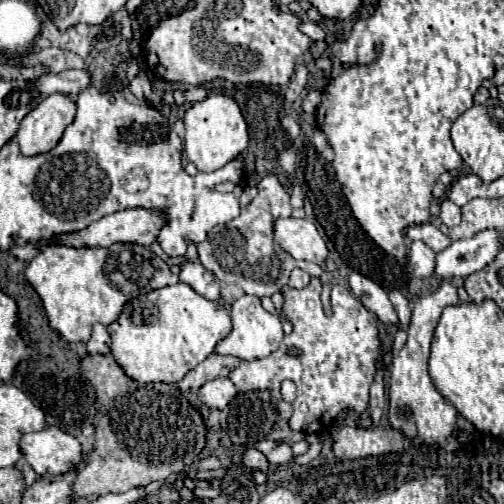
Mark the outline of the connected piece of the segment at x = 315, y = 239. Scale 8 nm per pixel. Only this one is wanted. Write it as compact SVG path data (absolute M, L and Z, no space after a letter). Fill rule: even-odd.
M278 218L274 226L276 242L292 254L296 260L324 264L328 260L328 248L310 220Z

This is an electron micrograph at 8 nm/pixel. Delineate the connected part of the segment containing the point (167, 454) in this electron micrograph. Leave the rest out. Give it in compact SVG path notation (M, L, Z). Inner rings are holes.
M86 356L82 360L88 382L96 390L96 406L98 406L98 424L96 424L96 442L94 456L88 456L86 468L78 472L74 482L76 494L80 498L102 496L108 492L128 492L130 488L148 486L150 482L168 478L172 472L182 472L182 468L190 466L194 458L206 446L206 424L198 408L190 404L190 400L180 394L176 384L140 384L124 374L118 362L112 356Z

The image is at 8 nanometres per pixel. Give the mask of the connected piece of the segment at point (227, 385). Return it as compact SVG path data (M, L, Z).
M216 378L206 382L200 388L200 400L210 408L226 408L226 404L236 396L236 386L230 382L230 378Z

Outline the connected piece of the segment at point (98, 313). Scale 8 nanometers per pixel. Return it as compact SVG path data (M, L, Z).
M52 244L28 262L24 276L42 298L50 328L66 342L88 342L92 326L116 322L128 300L178 282L170 266L140 244L112 244L108 248Z

